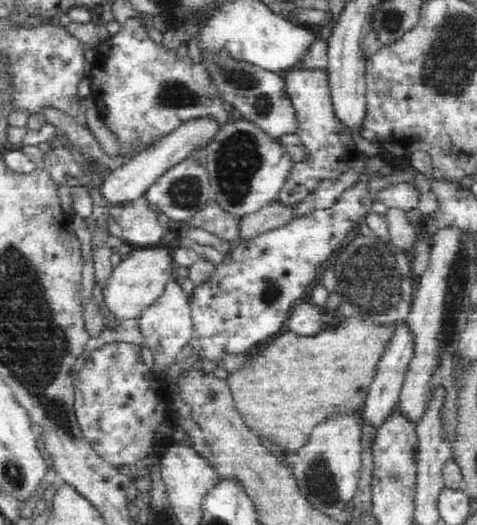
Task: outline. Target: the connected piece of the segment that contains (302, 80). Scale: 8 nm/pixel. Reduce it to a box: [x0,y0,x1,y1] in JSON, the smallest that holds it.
[274,69,358,209]

